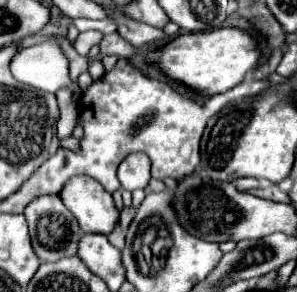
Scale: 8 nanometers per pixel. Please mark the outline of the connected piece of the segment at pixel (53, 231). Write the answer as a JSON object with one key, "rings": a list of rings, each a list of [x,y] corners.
{"rings":[[[48,194],[48,196],[36,198],[34,202],[30,202],[26,206],[24,216],[30,226],[32,248],[34,248],[36,256],[40,258],[40,262],[58,262],[60,258],[76,256],[78,242],[84,232],[80,230],[80,226],[76,226],[76,218],[72,218],[72,214],[68,214],[68,208],[64,206],[64,202],[60,202],[58,194]]]}

